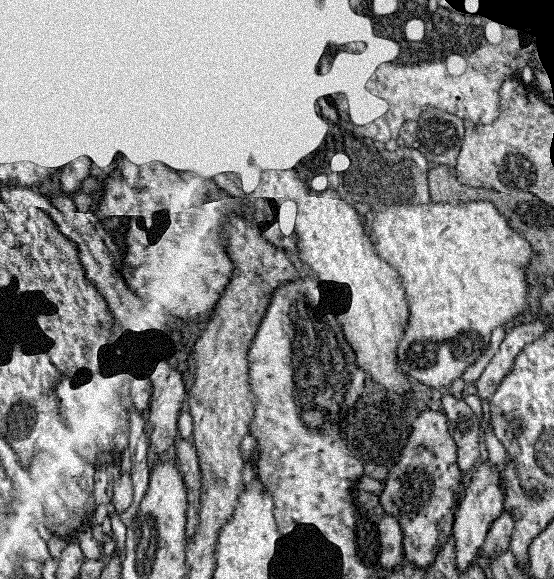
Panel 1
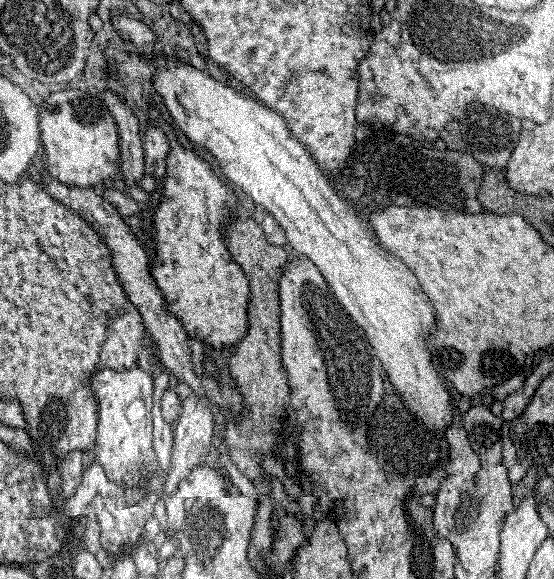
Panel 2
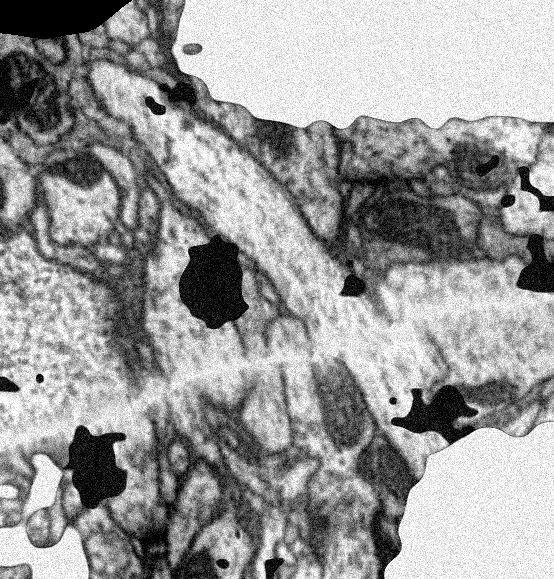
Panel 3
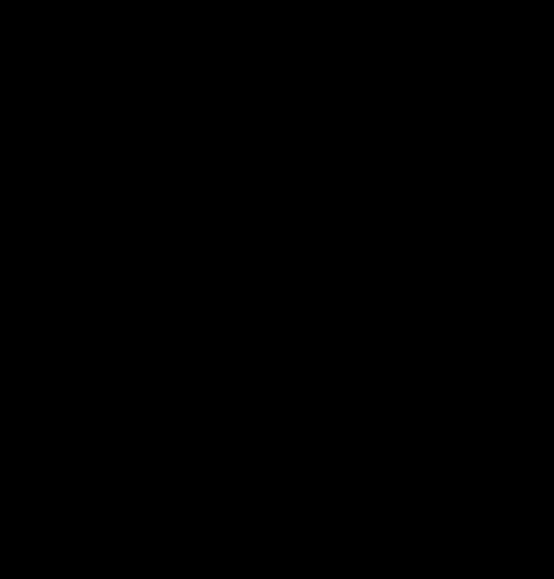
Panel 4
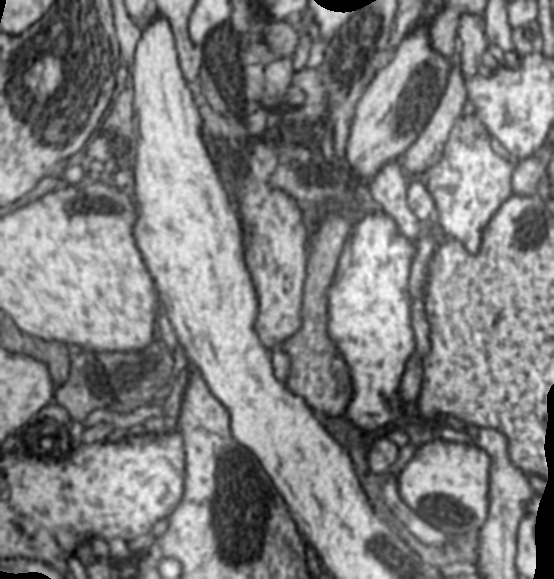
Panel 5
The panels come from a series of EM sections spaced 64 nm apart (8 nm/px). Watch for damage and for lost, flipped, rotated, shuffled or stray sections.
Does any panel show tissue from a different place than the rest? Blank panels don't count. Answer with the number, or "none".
none

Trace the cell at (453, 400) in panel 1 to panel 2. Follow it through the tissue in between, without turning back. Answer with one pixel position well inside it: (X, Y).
(485, 430)

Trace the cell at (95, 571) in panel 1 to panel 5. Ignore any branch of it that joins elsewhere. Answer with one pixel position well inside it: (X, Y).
(521, 11)

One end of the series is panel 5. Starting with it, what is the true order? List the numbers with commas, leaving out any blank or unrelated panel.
5, 3, 2, 1

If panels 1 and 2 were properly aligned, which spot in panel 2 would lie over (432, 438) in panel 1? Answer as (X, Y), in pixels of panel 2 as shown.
(458, 453)

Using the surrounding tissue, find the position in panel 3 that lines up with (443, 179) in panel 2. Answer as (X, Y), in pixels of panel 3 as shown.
(436, 226)

